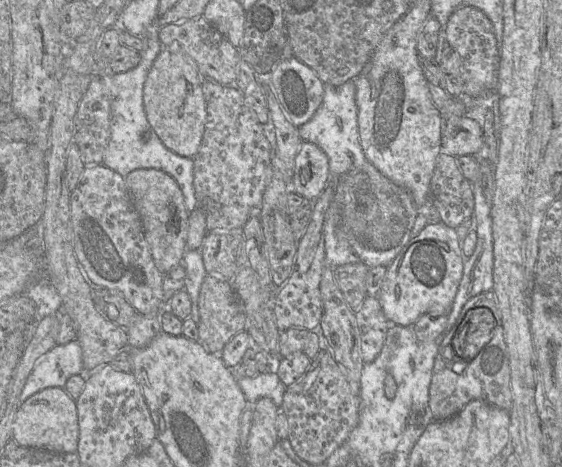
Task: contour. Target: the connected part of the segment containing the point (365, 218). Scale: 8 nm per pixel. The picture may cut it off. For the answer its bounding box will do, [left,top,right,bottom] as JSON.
[298,80,419,269]

